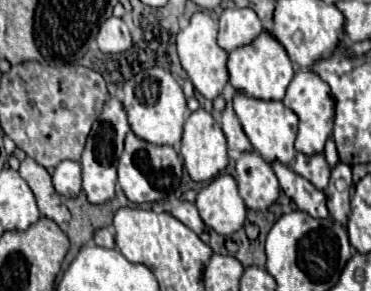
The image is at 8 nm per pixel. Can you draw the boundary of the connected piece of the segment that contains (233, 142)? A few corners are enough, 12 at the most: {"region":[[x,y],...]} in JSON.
{"region":[[231,102],[221,116],[229,148],[251,152]]}

